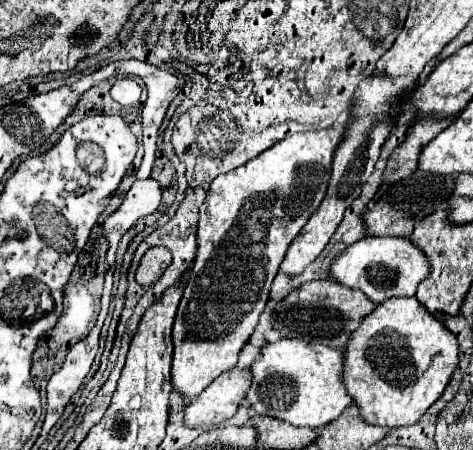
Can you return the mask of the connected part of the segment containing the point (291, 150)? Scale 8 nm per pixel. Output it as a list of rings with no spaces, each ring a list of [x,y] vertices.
[[[345,123],[319,131],[295,133],[275,143],[249,163],[213,179],[207,199],[199,209],[197,251],[173,325],[173,389],[185,399],[195,399],[221,373],[237,365],[239,351],[253,335],[259,315],[265,309],[271,283],[279,271],[281,259],[285,259],[289,243],[297,237],[327,193],[333,153],[343,139],[343,133]]]

